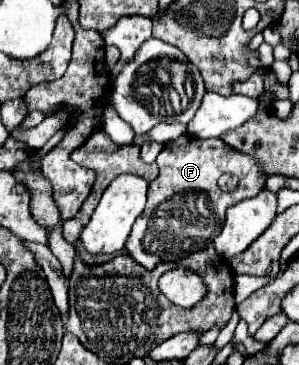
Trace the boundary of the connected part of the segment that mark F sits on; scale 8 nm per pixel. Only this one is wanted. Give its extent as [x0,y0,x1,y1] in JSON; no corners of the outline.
[124,134,266,270]

